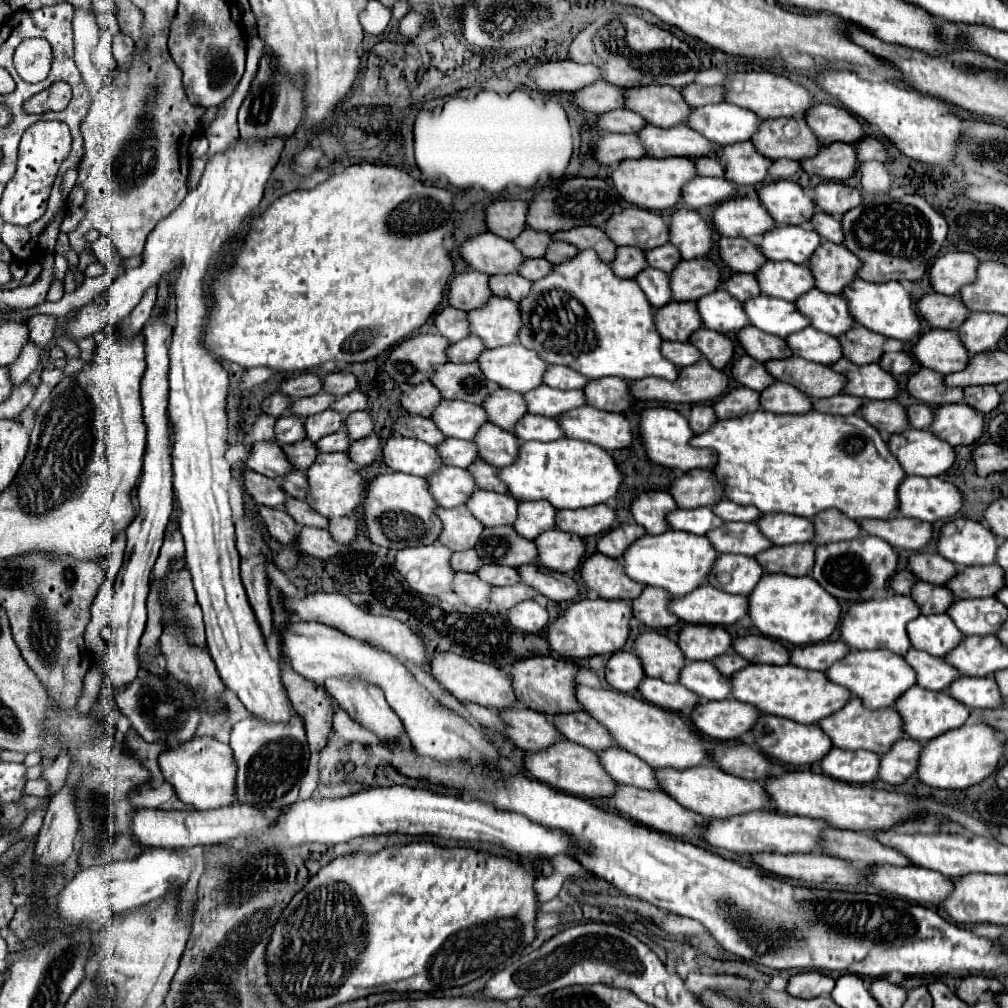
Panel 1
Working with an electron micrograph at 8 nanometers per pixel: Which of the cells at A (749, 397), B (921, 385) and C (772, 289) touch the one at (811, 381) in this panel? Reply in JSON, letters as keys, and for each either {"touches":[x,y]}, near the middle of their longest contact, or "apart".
{"A":"apart","B":"apart","C":"apart"}

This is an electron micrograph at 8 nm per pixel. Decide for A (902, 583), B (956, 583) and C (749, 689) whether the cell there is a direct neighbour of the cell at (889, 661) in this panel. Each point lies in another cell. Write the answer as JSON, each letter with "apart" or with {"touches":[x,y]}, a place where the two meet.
{"A":"apart","B":"apart","C":{"touches":[837,684]}}

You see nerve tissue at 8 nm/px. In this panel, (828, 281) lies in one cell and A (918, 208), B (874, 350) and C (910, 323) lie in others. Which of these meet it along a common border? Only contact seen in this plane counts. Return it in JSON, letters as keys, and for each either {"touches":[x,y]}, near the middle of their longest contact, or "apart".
{"A":{"touches":[855,256]},"B":"apart","C":{"touches":[848,284]}}

